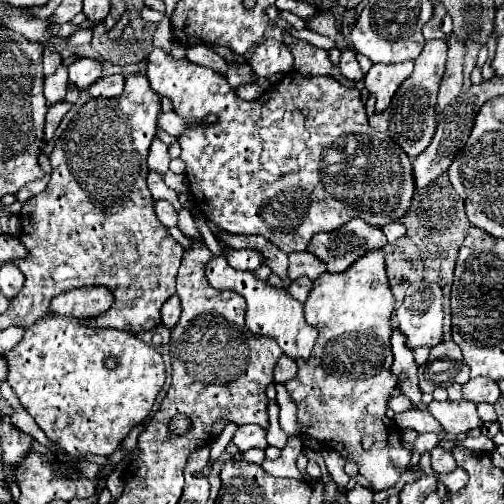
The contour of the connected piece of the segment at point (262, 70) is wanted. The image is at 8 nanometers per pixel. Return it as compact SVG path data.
M269 38L255 48L253 56L249 58L249 64L257 76L269 78L279 72L291 72L293 54L287 50L283 42Z

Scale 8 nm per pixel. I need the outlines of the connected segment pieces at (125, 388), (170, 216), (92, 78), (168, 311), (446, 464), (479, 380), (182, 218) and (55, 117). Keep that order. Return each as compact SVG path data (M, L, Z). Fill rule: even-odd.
M85 286L59 294L53 298L49 314L25 328L21 342L13 346L13 350L3 352L3 358L7 362L7 382L15 390L21 406L33 416L47 438L73 458L79 458L87 452L111 456L119 448L123 438L131 432L131 428L141 424L149 416L155 398L165 384L165 364L161 354L153 346L145 344L131 332L91 328L85 324L89 318L105 314L105 310L109 310L111 306L113 294L105 286ZM107 358L115 358L117 366L107 368Z
M157 200L157 202L155 202L155 214L157 214L159 222L161 222L165 228L177 226L177 212L175 212L175 208L173 208L167 200Z
M79 58L75 64L69 64L69 80L79 88L85 88L97 82L103 76L101 62L95 58Z
M171 296L161 308L161 320L167 328L173 328L179 322L179 314L181 314L181 302L177 296Z
M433 448L431 450L431 466L439 472L439 474L447 474L451 470L457 468L457 464L453 462L453 456L449 454L449 450L443 450L443 448Z
M477 376L477 378L471 378L467 384L463 384L461 388L461 394L465 400L471 400L471 402L489 402L489 404L495 404L501 396L501 390L497 386L495 380L491 378L485 378L485 376Z
M181 208L181 210L179 210L179 228L181 228L181 232L183 232L185 236L191 236L191 238L201 240L199 232L195 230L193 216L191 216L191 212L189 212L189 210L185 210L185 208Z
M57 102L57 104L51 104L49 110L47 110L47 120L45 120L45 142L49 142L53 138L53 132L55 128L59 126L59 122L63 120L63 116L69 112L71 104L69 102Z

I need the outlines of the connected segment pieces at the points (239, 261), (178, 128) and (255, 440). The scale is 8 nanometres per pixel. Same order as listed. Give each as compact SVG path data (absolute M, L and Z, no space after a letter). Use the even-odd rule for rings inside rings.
M219 240L219 246L225 252L225 260L229 262L229 266L233 266L235 270L257 270L263 262L261 262L261 254L253 252L253 250L233 250L229 248L223 240Z
M161 112L157 118L157 126L173 136L181 136L181 132L185 132L185 128L187 128L185 120L177 112L167 112L167 114Z
M239 426L231 438L241 452L249 448L267 448L265 440L265 430L261 426Z

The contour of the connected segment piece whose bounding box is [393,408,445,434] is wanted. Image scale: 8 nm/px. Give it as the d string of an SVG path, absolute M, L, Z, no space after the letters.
M419 408L407 410L407 412L403 412L403 414L395 414L393 420L395 420L395 424L397 424L399 428L405 428L405 420L411 420L411 428L417 430L419 434L423 434L423 432L445 434L445 432L441 430L439 422L429 414L429 410L419 410Z

